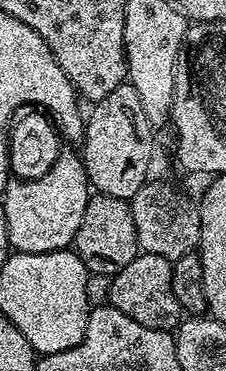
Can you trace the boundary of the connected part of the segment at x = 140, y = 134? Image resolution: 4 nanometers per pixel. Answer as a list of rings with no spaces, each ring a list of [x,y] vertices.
[[[128,84],[103,96],[103,100],[96,102],[92,109],[87,114],[85,137],[79,150],[90,187],[99,194],[132,200],[150,177],[155,128],[147,120],[135,88]]]

